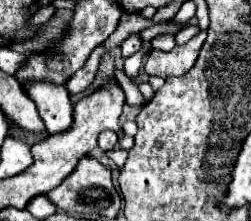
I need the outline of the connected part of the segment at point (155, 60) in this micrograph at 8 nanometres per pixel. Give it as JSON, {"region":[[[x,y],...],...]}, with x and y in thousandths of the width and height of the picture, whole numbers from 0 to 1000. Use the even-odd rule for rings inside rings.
{"region":[[[797,140],[741,204],[701,204],[669,240],[614,222],[590,249],[590,276],[582,276],[582,330],[629,339],[645,357],[661,357],[661,348],[725,348],[781,285],[789,231],[797,231],[797,213],[805,213],[817,181],[821,140]]]}

